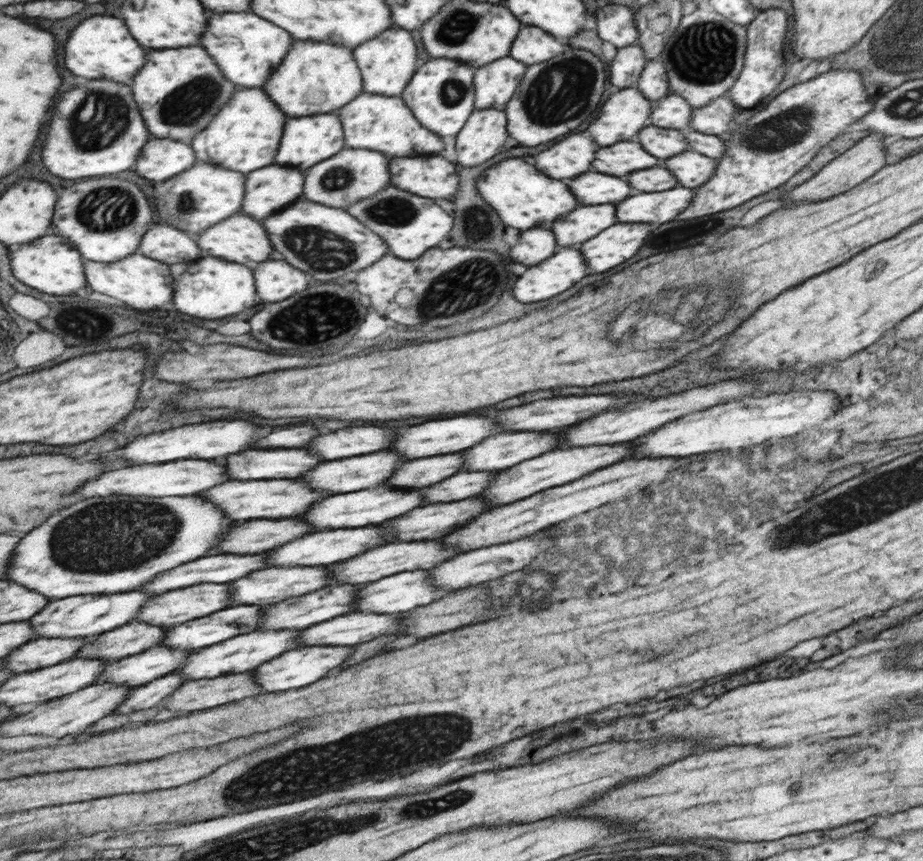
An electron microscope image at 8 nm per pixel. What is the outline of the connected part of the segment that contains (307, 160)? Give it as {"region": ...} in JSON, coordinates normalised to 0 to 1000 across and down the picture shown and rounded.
{"region":[[[367,131],[314,137],[314,144],[310,146],[310,163],[306,163],[306,177],[301,179],[299,188],[308,193],[321,193],[325,197],[334,197],[351,186],[358,186],[373,173],[375,173],[375,156]]]}

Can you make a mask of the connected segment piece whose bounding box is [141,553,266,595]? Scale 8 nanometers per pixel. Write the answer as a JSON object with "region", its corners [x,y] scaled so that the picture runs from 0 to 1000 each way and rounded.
{"region":[[[241,642],[241,646],[222,646],[221,648],[198,655],[196,659],[187,660],[186,663],[180,663],[178,668],[171,668],[169,672],[158,677],[153,685],[165,688],[165,691],[176,691],[187,685],[204,683],[215,678],[250,677],[260,670],[264,671],[273,667],[273,664],[282,662],[282,660],[288,660],[288,657],[284,657],[284,650],[286,650],[286,646],[282,648],[282,643],[277,643],[277,646],[260,646],[260,643]]]}

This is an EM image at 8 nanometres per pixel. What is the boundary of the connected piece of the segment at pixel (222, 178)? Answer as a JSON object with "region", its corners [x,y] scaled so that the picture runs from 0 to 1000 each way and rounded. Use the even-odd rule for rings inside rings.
{"region":[[[212,190],[206,200],[182,209],[169,218],[169,239],[178,258],[189,260],[191,265],[202,265],[204,269],[212,269],[215,274],[238,260],[238,256],[247,256],[254,249],[260,249],[267,232],[267,209],[269,204],[262,200],[254,200],[247,195],[230,193],[230,190]]]}

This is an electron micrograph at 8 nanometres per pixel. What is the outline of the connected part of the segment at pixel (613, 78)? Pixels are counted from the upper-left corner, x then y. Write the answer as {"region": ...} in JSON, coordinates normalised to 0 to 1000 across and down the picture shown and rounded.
{"region":[[[691,50],[672,56],[661,75],[661,95],[664,103],[688,101],[698,81],[701,67]]]}

